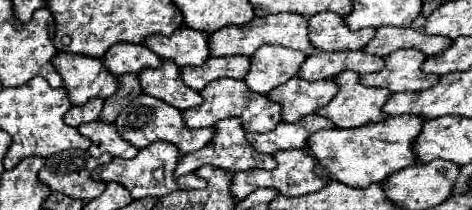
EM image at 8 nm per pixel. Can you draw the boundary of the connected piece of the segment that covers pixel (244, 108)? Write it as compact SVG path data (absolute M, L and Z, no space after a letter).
M215 79L211 81L203 91L201 91L203 103L199 107L187 109L183 111L183 121L187 127L191 129L201 129L201 127L213 127L213 125L203 125L203 123L195 123L195 121L209 121L209 123L217 123L221 119L227 117L239 117L243 123L243 129L255 131L255 133L267 133L271 131L271 127L277 127L277 123L281 123L281 115L279 115L279 105L271 103L269 99L265 99L265 95L253 93L241 79Z

